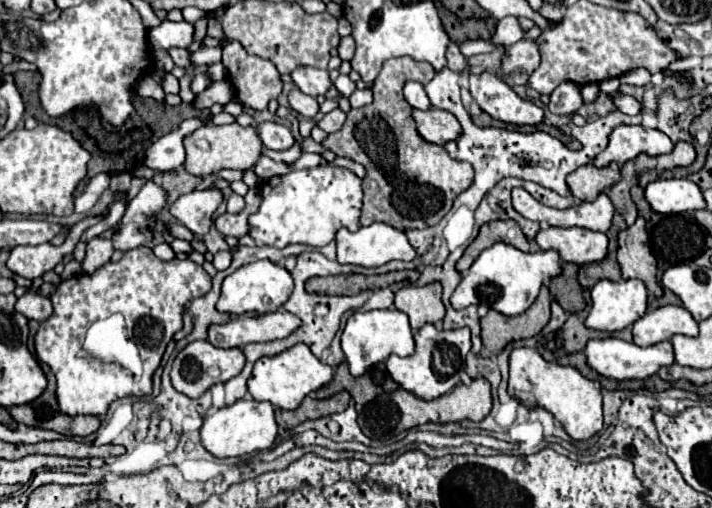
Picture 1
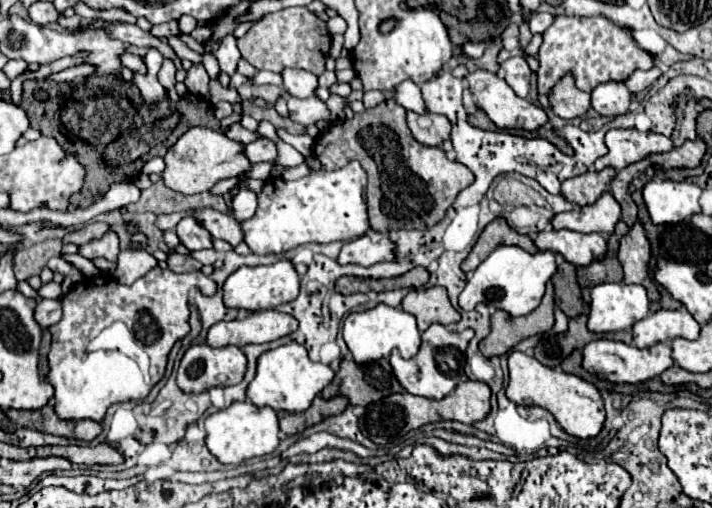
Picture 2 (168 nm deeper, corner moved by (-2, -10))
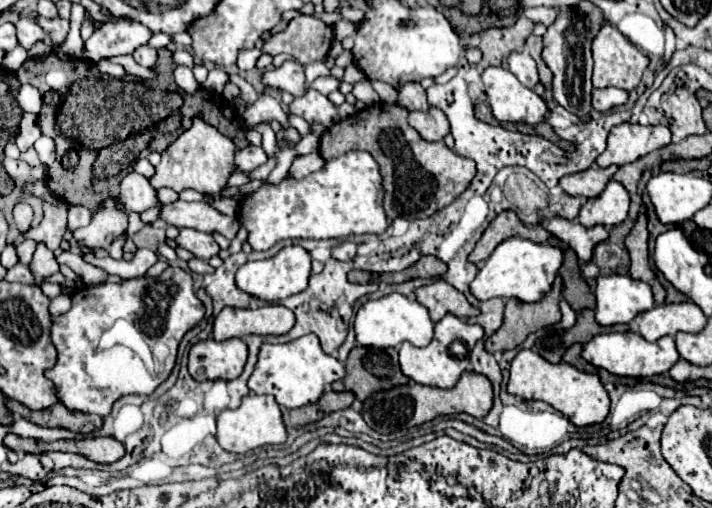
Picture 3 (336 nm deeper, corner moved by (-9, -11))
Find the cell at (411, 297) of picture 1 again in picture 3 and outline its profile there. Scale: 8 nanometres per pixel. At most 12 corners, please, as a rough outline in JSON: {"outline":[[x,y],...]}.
{"outline":[[444,279],[416,289],[416,299],[438,323],[448,313],[480,313]]}

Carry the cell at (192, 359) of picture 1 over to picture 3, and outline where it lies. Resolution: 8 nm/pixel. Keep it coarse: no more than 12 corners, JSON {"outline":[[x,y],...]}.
{"outline":[[242,339],[192,345],[196,381],[236,379],[246,363]]}

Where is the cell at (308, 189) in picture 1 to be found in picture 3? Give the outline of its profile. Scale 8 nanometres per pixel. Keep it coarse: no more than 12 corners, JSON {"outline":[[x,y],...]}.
{"outline":[[368,151],[240,201],[254,251],[384,233]]}

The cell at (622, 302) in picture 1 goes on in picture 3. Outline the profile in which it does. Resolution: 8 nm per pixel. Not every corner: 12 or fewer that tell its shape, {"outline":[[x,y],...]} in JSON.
{"outline":[[600,275],[596,321],[630,323],[654,307],[650,285]]}

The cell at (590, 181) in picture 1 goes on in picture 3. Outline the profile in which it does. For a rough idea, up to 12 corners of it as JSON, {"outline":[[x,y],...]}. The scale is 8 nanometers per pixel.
{"outline":[[618,165],[566,175],[560,187],[568,195],[598,197]]}

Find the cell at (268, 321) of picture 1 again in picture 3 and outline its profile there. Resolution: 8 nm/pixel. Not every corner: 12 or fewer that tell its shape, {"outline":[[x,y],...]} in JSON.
{"outline":[[284,305],[224,307],[214,319],[216,341],[282,335],[294,327]]}

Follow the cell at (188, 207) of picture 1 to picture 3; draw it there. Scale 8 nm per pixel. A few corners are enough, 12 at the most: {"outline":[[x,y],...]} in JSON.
{"outline":[[180,229],[176,243],[196,257],[218,255],[210,233]]}

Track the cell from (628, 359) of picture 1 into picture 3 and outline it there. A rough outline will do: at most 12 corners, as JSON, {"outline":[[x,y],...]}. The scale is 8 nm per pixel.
{"outline":[[600,333],[582,357],[622,377],[666,373],[678,359],[674,339]]}

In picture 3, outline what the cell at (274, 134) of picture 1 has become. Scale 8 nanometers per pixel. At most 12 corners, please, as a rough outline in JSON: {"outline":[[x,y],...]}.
{"outline":[[262,147],[240,149],[236,169],[250,173],[268,161]]}

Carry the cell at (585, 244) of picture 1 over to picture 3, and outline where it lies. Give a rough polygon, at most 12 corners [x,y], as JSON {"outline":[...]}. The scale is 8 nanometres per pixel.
{"outline":[[564,217],[546,229],[590,261],[594,247],[608,239],[604,225],[584,227]]}

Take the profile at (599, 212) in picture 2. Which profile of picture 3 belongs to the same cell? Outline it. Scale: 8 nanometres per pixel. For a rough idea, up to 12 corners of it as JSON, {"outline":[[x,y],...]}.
{"outline":[[612,179],[584,201],[586,227],[618,225],[628,215],[628,191]]}

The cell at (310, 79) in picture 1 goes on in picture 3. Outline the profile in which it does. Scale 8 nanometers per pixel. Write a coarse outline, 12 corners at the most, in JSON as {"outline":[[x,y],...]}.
{"outline":[[284,61],[264,71],[266,87],[288,91],[300,97],[304,69],[300,63]]}

